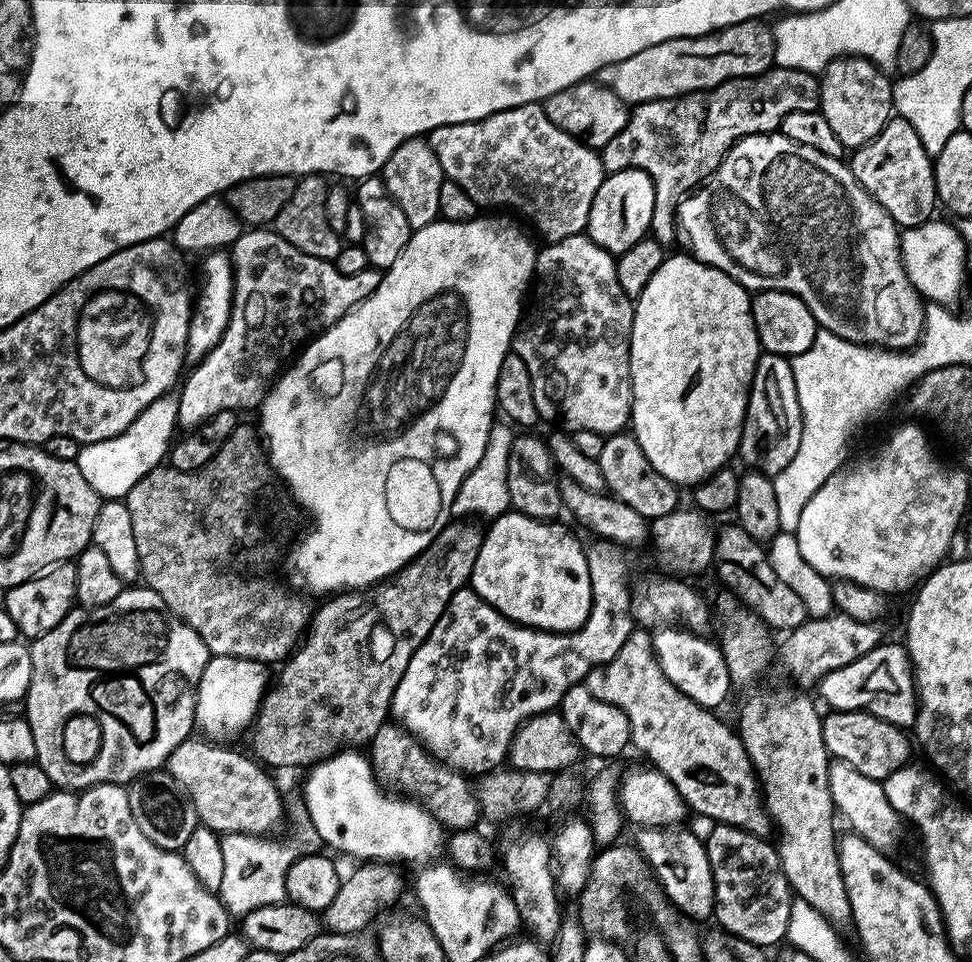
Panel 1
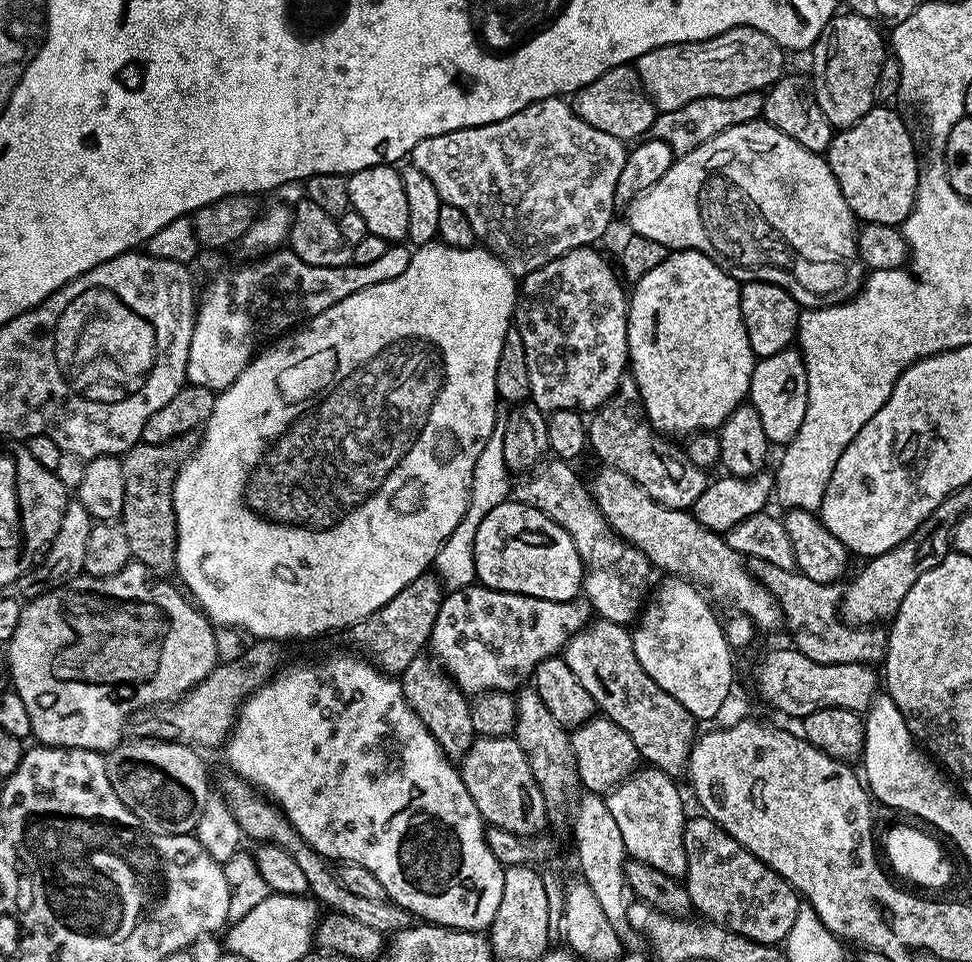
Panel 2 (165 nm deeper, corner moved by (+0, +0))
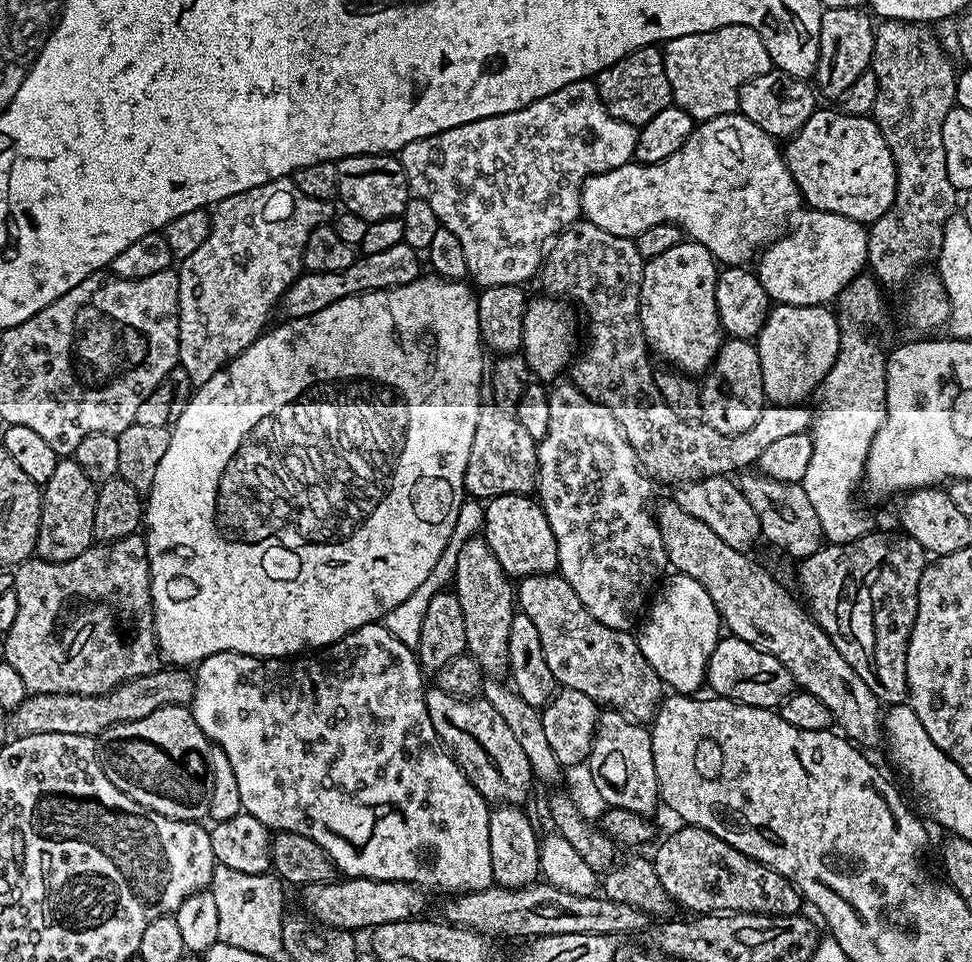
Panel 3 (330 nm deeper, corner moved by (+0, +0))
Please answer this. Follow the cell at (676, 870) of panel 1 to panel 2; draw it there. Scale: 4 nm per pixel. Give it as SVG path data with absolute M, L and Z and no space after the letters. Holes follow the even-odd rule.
M651 766L637 767L632 775L620 781L607 793L608 809L622 833L625 853L641 860L662 874L683 878L686 874L686 846L684 845L684 800L669 773Z

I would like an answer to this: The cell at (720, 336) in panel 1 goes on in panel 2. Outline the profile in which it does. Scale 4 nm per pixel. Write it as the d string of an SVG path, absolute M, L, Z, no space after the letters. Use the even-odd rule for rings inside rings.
M676 250L666 258L666 262L662 262L662 266L650 270L650 274L646 274L646 278L642 278L631 289L628 302L628 362L630 376L631 379L636 381L648 420L656 427L657 432L669 438L680 438L676 436L687 438L698 432L719 430L726 422L726 418L730 418L733 410L749 399L748 391L750 390L750 382L756 369L758 357L752 353L750 338L746 338L746 326L742 322L740 285L741 281L736 280L730 274L726 274L726 270L719 268L706 254L691 250Z

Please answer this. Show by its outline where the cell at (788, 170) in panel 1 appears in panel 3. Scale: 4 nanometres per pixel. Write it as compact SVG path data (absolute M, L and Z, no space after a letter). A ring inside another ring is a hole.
M739 111L715 116L712 120L697 123L683 146L664 160L653 164L629 162L609 172L589 176L580 187L580 211L583 219L594 226L629 238L660 222L677 224L689 241L706 246L721 265L747 265L752 255L753 259L781 235L790 217L802 208L798 186L784 160L781 145L776 144L779 143L773 136L754 126L754 122L741 116Z

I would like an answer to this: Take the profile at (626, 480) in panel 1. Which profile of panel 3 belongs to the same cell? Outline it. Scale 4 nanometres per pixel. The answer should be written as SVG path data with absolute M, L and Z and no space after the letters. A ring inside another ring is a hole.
M581 219L555 237L544 258L542 277L547 295L563 298L573 305L581 304L589 320L588 345L585 348L583 345L571 365L571 383L610 410L618 426L624 428L647 476L671 486L706 476L731 477L759 465L762 453L772 443L789 434L808 432L814 412L804 404L768 404L746 434L733 436L721 434L703 422L684 420L666 406L655 385L653 357L640 321L640 287L645 263L638 254L635 239L610 234L610 230Z

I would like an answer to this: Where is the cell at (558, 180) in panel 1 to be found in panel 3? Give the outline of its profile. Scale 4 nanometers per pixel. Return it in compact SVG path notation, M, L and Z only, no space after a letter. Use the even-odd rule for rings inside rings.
M589 78L578 82L570 82L570 86L562 86L562 90L554 90L554 94L546 94L546 98L538 98L538 102L534 102L517 112L482 118L481 120L475 120L462 126L454 126L445 132L439 132L433 136L410 142L400 149L398 159L400 165L404 167L411 195L415 199L426 201L430 206L430 210L434 210L434 214L440 220L441 228L450 230L450 234L455 234L458 237L458 242L462 242L462 250L466 253L466 266L468 267L471 283L473 285L480 284L481 289L489 288L490 286L506 286L507 284L524 286L527 285L527 280L535 272L537 275L541 271L546 255L546 245L549 241L581 219L580 187L584 185L584 181L589 176L597 176L627 164L635 157L637 131L637 125L627 124L609 114L602 102L602 98L598 94L595 79Z

